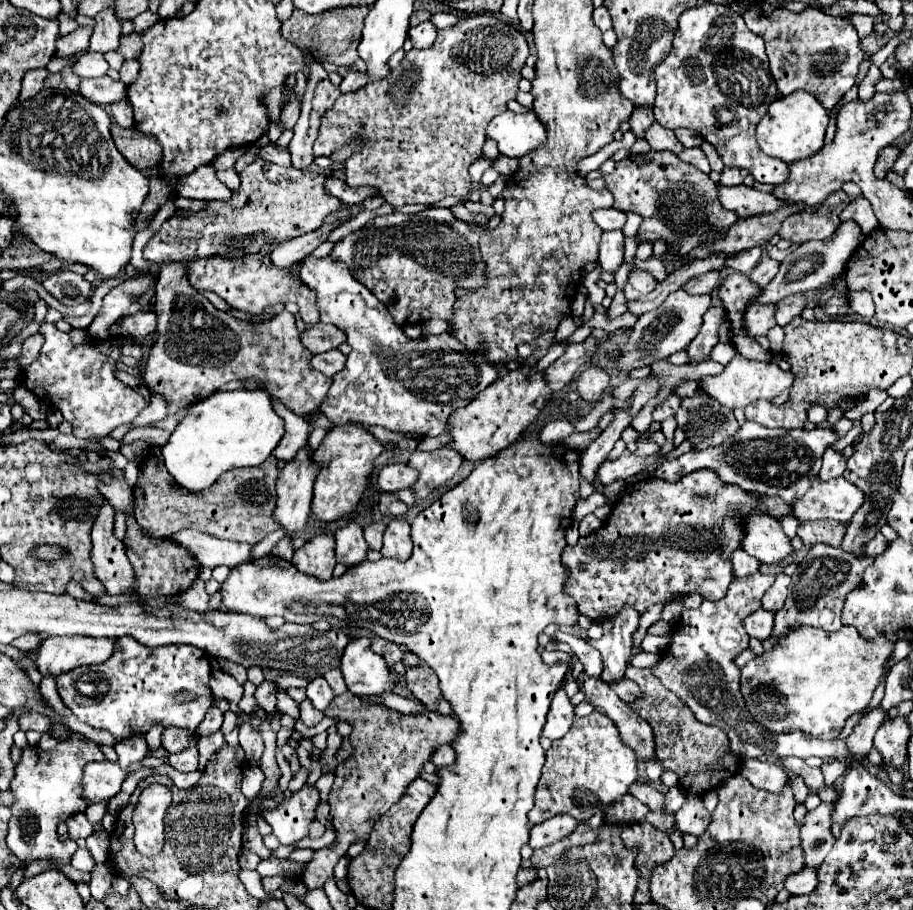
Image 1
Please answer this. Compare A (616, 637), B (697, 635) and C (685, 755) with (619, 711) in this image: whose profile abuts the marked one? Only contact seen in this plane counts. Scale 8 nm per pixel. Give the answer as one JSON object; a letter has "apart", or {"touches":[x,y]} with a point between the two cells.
{"A":{"touches":[605,681]},"B":"apart","C":{"touches":[652,734]}}

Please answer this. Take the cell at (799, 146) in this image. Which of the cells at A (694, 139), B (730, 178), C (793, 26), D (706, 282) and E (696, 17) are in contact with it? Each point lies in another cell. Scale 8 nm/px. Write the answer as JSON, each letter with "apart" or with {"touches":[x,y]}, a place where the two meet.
{"A":"apart","B":"apart","C":{"touches":[811,95]},"D":"apart","E":{"touches":[757,142]}}

